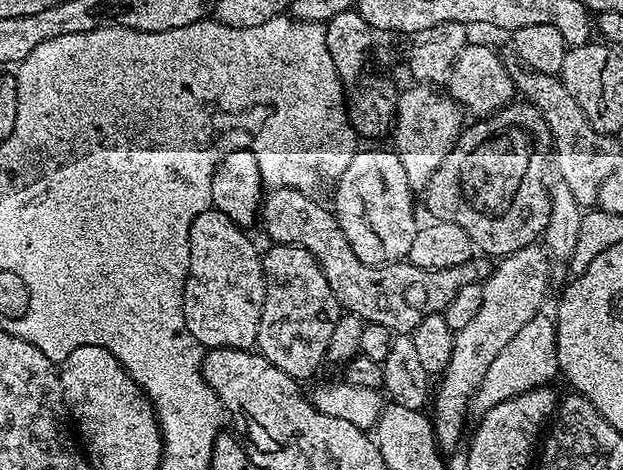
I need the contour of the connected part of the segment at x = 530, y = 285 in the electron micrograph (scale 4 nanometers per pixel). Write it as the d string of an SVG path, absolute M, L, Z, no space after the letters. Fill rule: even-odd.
M536 243L521 247L521 251L513 251L508 257L502 258L492 268L486 281L482 282L481 308L466 327L455 330L453 359L438 378L433 393L433 424L440 450L448 451L458 447L463 437L463 428L467 425L467 412L473 409L473 398L479 392L481 379L485 379L485 371L489 371L489 363L497 359L505 343L509 343L509 339L513 339L513 335L517 335L517 331L521 331L529 319L540 316L542 309L539 308L551 285L551 265L553 261L546 248Z

